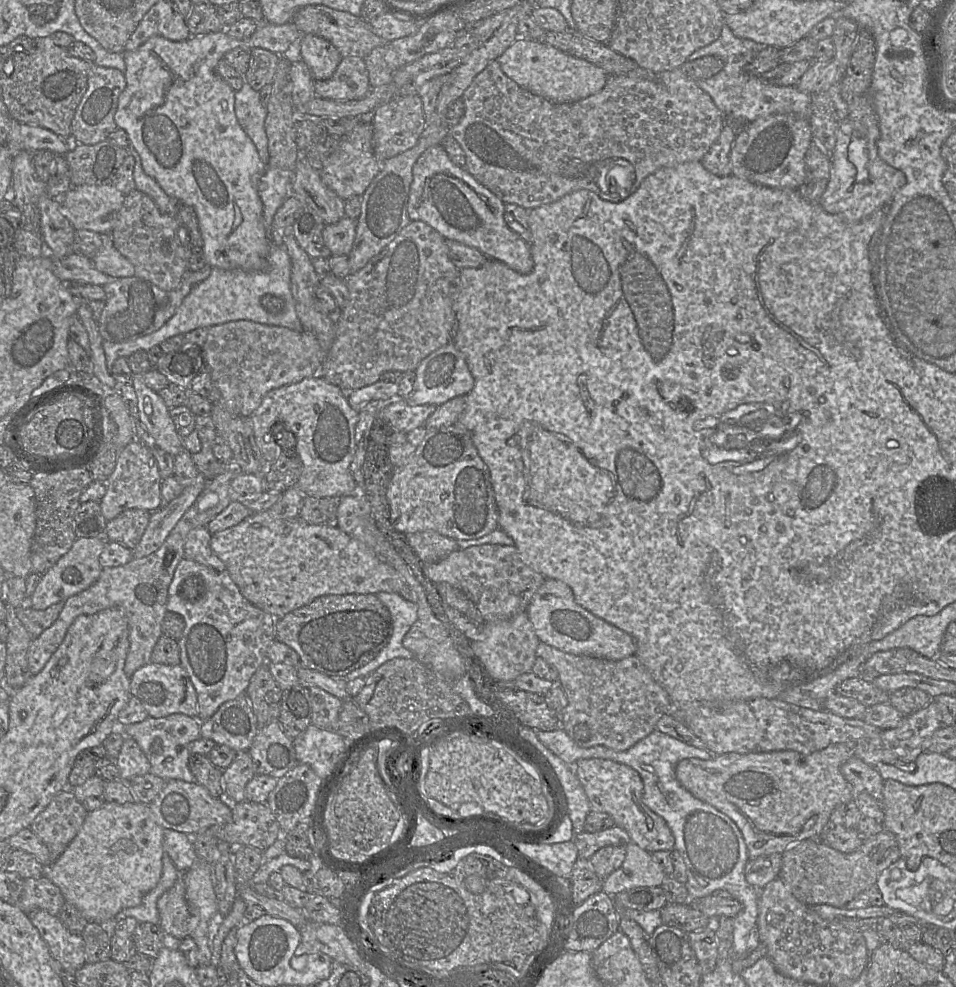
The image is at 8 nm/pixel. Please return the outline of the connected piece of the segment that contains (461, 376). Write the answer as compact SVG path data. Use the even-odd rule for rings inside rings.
M451 341L425 357L420 362L415 373L415 390L407 398L410 404L440 406L450 399L467 395L475 385L464 355Z

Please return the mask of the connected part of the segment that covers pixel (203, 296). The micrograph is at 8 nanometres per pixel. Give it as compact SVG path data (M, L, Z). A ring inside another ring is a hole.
M270 243L268 266L263 271L225 270L212 267L210 276L192 287L174 315L159 330L123 343L103 341L102 347L107 370L112 375L112 366L116 359L128 358L139 350L147 352L153 346L160 346L163 341L176 335L184 335L199 328L208 329L215 325L238 320L282 326L298 332L304 331L296 314L295 300L291 293L291 263L284 246ZM265 294L283 299L282 309L279 312L270 313L261 305L261 298Z

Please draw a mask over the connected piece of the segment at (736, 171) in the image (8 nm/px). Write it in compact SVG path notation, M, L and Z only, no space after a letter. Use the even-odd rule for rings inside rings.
M772 114L745 123L730 151L732 175L771 188L798 189L806 180L805 154L812 142L810 121L792 114Z

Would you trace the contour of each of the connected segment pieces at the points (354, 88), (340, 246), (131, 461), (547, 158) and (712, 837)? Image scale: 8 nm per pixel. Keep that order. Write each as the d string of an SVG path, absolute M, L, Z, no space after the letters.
M357 56L342 58L329 79L314 82L316 97L335 101L361 99L369 89L365 60Z
M347 216L324 227L322 236L331 256L347 256L350 253L355 239L356 227L357 220Z
M131 441L119 451L114 470L106 481L107 491L99 502L104 518L110 521L120 513L133 508L155 512L162 506L161 481L151 449L140 441Z
M498 60L491 61L479 73L464 92L462 99L465 112L461 120L450 127L449 134L459 143L466 156L466 170L482 185L500 198L504 204L517 204L530 211L536 207L555 202L563 196L581 189L596 193L604 200L621 202L633 194L642 181L660 168L671 167L684 162L700 161L719 137L724 126L725 115L712 98L703 91L696 81L689 78L681 68L656 73L654 80L632 78L625 75L609 76L604 88L576 102L556 104L535 95L511 80L502 71Z
M562 727L535 731L548 749L568 765L573 765L573 768L580 759L598 758L625 764L639 773L643 782L642 802L665 820L675 839L673 850L678 851L684 860L690 899L700 899L718 890L724 890L735 898L742 909L733 917L732 952L734 955L749 954L746 952L746 943L750 931L756 926L760 890L750 885L745 878L745 865L749 859L745 841L733 820L710 804L695 798L681 786L675 774L675 768L681 760L708 760L712 753L708 749L690 746L657 728L625 751L615 751L605 746L582 748Z

